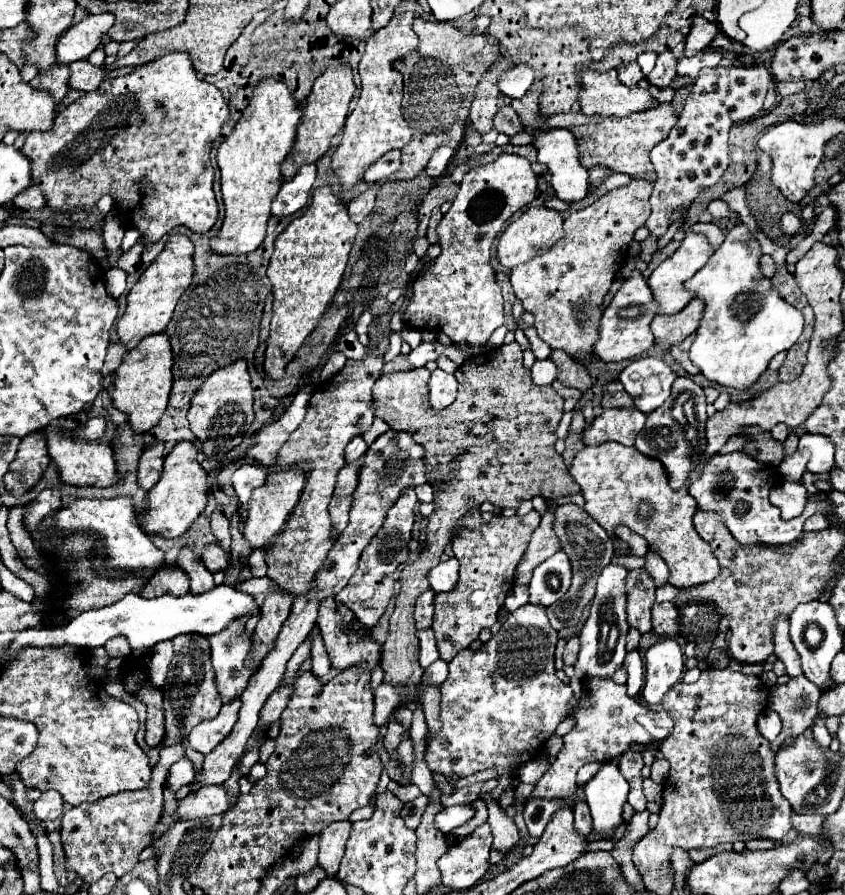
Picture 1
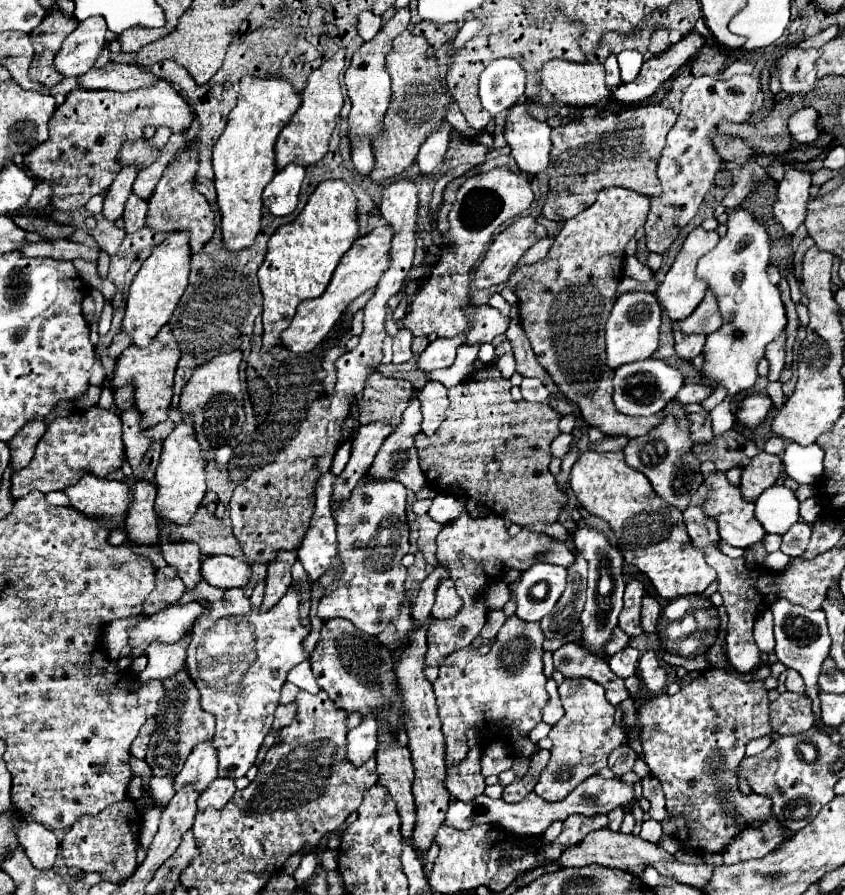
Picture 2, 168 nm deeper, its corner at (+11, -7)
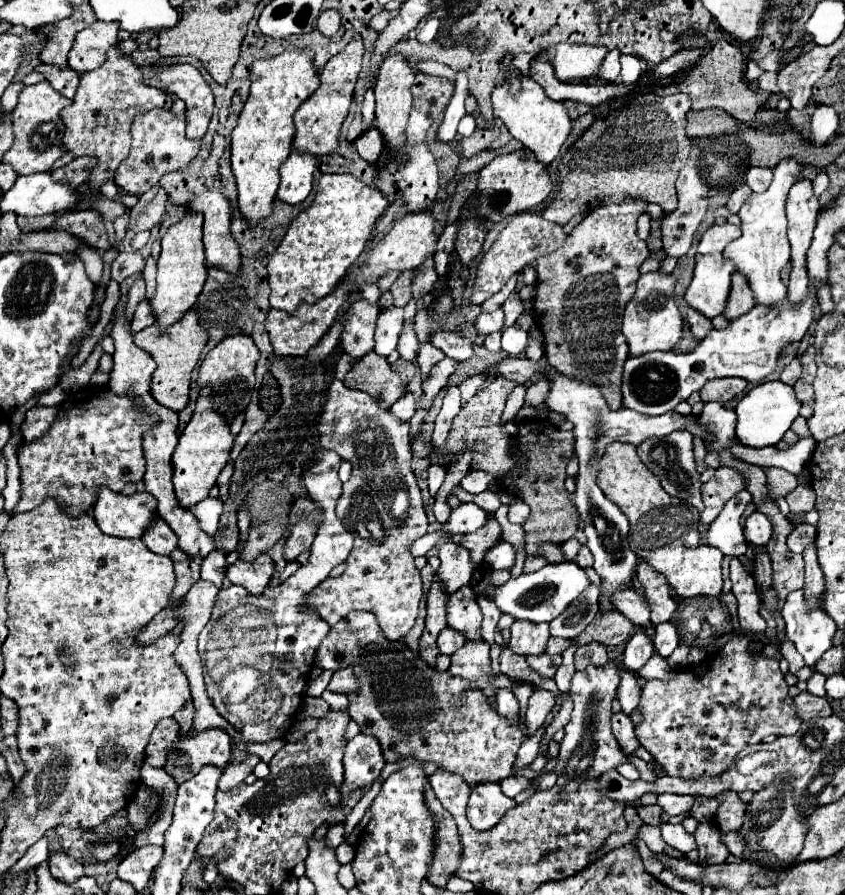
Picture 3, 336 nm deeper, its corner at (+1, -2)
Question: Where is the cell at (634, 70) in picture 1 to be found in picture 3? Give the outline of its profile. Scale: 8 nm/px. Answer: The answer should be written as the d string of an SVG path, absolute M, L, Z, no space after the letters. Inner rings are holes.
M613 49L607 53L607 59L603 61L603 71L601 71L601 79L609 81L609 83L615 83L619 79L619 73L621 73L621 65L619 65L619 57L621 57L621 51L619 49Z

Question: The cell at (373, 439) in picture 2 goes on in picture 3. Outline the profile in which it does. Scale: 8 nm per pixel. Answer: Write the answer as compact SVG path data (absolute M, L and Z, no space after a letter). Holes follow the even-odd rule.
M407 393L403 399L399 399L395 405L391 405L389 413L393 417L397 417L399 421L409 421L413 417L413 413L415 413L415 399L413 399L413 395Z

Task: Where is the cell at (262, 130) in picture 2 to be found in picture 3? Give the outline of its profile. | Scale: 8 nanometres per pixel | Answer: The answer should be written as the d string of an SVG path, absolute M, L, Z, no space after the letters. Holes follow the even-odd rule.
M293 51L273 59L259 59L251 67L251 93L231 133L231 169L237 179L237 203L243 219L251 227L273 211L279 167L293 149L293 113L317 87L319 75L313 67L313 51Z

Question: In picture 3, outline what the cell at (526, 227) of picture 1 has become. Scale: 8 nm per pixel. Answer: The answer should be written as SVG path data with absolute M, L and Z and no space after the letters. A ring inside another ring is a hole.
M525 211L525 213L515 215L507 223L507 227L501 231L501 235L493 243L493 247L483 255L483 259L479 263L479 269L477 269L475 283L473 283L471 303L481 305L485 299L489 299L493 293L497 293L513 273L521 271L527 263L533 263L537 257L559 249L563 245L565 237L567 235L565 235L561 225L545 221L541 217L541 213L537 213L537 211Z

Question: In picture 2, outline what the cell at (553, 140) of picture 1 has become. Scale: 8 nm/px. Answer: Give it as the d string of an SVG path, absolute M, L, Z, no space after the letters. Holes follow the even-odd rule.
M519 102L507 112L505 140L511 148L511 156L523 172L541 174L547 170L551 152L549 134L549 124L533 118L525 104Z

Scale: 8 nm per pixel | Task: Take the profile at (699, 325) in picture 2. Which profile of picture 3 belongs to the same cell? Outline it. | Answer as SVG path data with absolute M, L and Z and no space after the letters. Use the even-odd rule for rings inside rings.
M733 273L731 277L731 291L729 291L729 299L725 305L725 311L721 313L725 319L733 321L745 313L749 313L753 309L753 299L751 299L751 289L747 287L747 281L743 279L743 275Z

